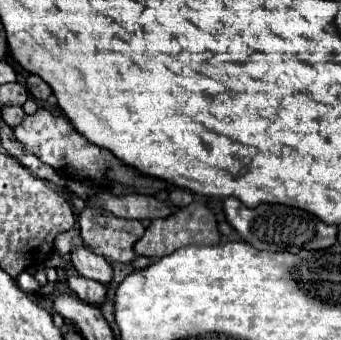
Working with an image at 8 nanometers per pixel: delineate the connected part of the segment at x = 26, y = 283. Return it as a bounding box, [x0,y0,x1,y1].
[17,272,39,294]

